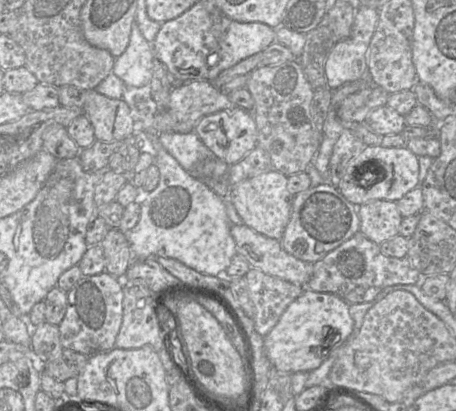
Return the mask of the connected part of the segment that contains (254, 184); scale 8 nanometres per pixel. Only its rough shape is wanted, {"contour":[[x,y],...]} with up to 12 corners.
{"contour":[[271,170],[229,185],[243,224],[280,240],[294,195]]}

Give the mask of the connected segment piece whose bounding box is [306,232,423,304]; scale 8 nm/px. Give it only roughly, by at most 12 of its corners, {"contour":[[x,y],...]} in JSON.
{"contour":[[361,232],[313,263],[306,288],[348,304],[414,285],[405,258]]}

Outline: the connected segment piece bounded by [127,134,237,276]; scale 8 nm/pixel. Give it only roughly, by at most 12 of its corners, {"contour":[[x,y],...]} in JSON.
{"contour":[[167,152],[135,201],[133,257],[217,276],[237,254],[224,201]]}

